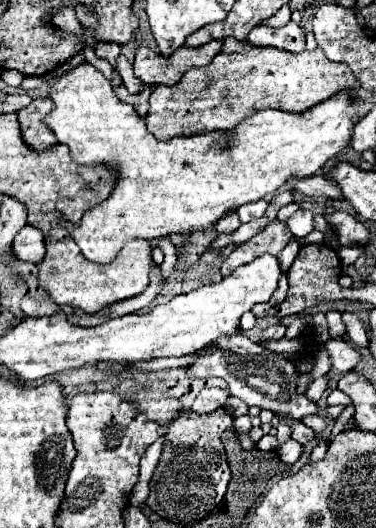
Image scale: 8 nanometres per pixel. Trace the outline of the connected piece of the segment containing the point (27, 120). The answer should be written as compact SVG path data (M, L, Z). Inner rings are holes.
M36 98L30 106L18 110L18 120L22 128L24 142L34 150L46 150L56 144L54 132L42 122L46 112L50 112L54 102L50 98Z

